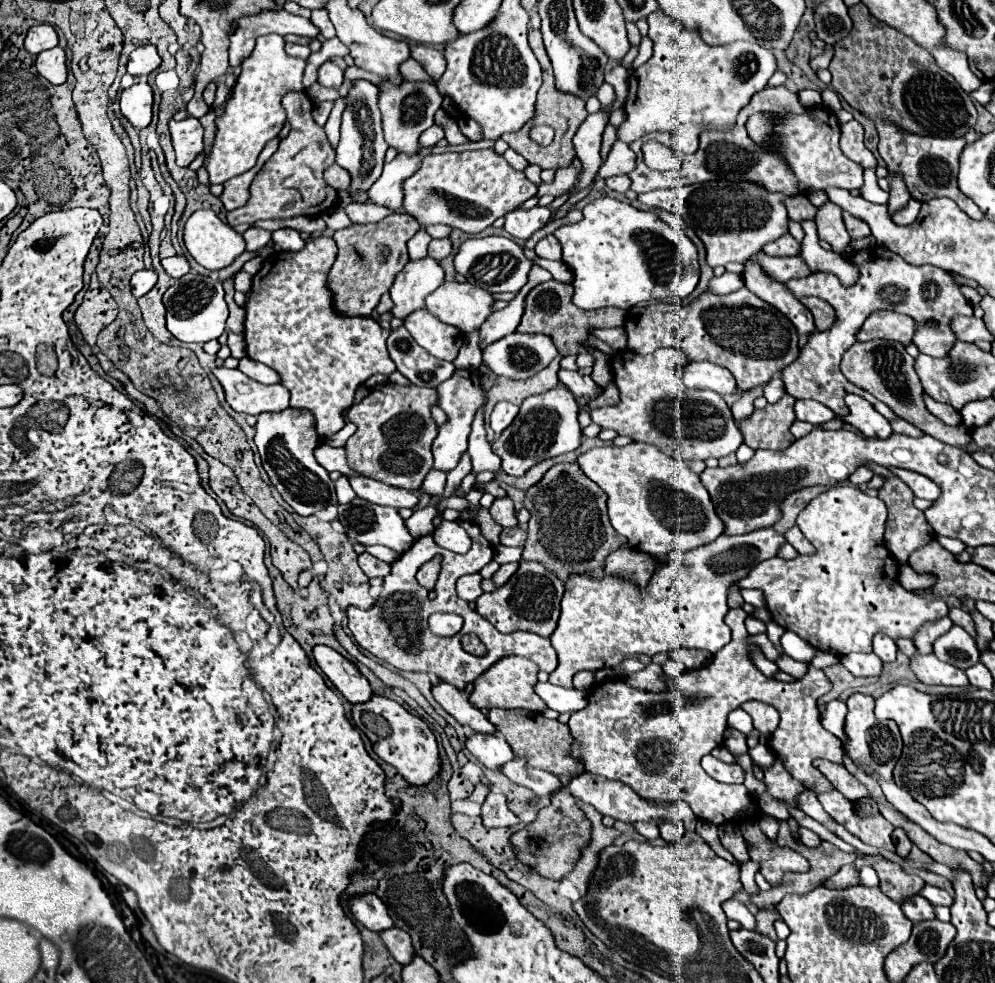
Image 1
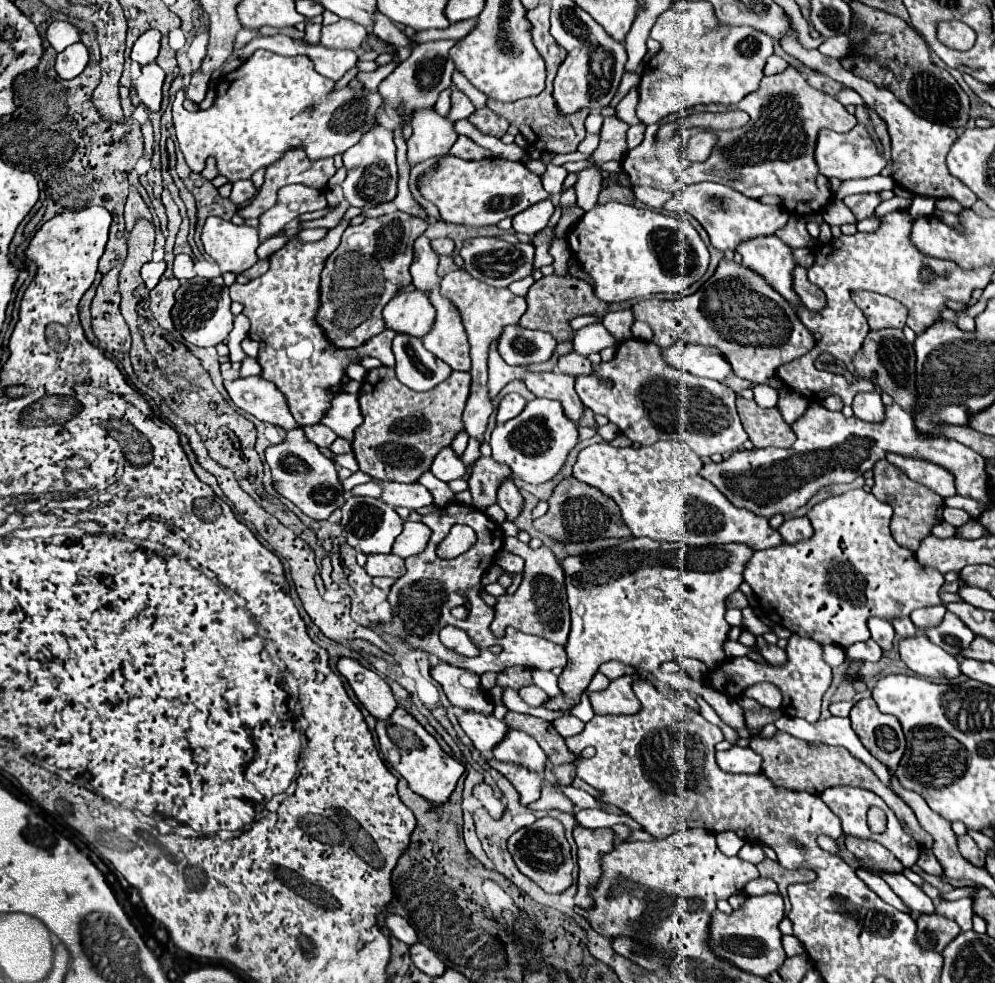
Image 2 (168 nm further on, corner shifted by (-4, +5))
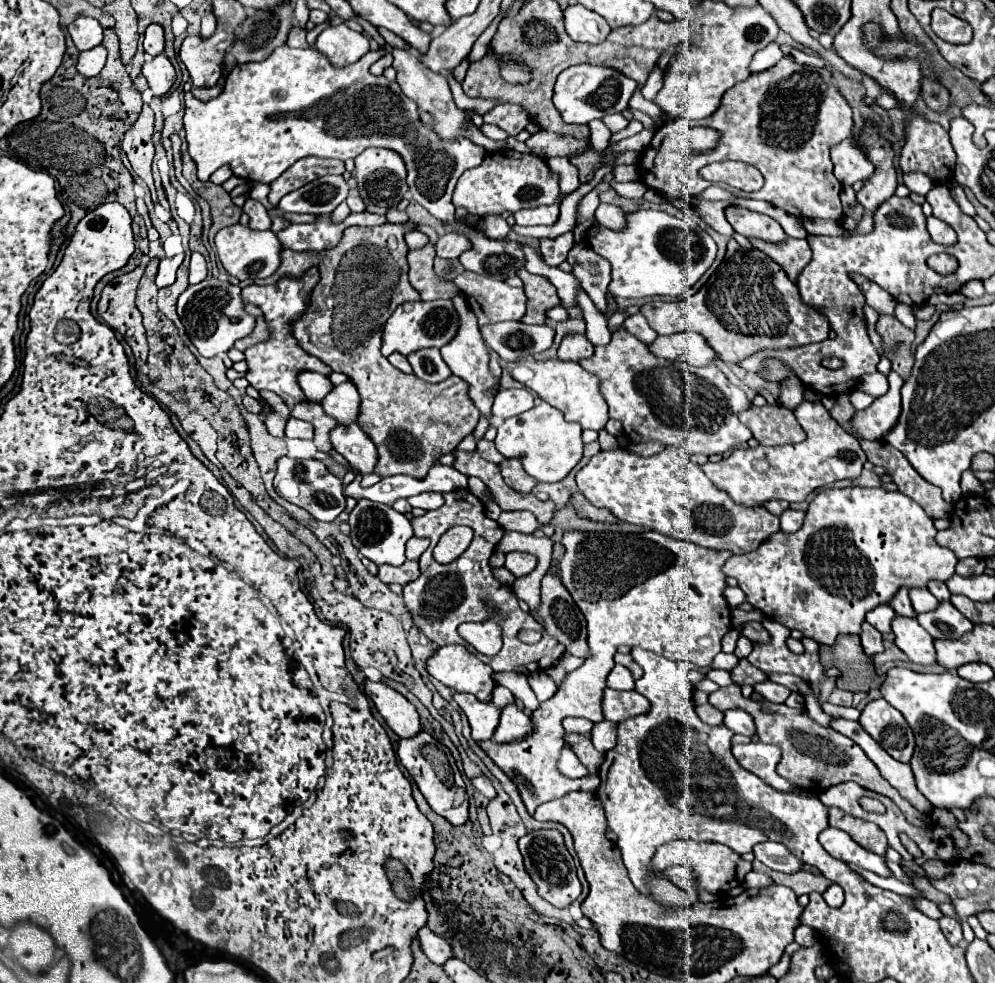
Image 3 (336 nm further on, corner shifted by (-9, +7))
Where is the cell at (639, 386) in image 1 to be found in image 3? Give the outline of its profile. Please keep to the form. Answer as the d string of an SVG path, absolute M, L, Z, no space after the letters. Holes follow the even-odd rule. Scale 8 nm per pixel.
M624 325L612 333L608 345L596 347L592 357L578 363L602 379L602 395L610 407L610 419L618 419L624 425L624 437L632 443L660 441L710 457L736 449L752 437L752 431L738 419L738 413L752 403L716 365L690 367L658 359Z

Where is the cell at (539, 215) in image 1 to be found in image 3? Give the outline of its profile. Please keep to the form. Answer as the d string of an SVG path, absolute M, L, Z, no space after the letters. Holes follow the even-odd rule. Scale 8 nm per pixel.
M538 205L536 209L524 209L520 213L514 213L518 225L554 225L560 213L560 205Z

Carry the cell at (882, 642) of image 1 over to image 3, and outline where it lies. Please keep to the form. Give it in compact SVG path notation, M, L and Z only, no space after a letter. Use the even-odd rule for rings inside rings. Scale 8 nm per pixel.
M878 605L878 609L872 609L866 613L866 621L874 625L880 633L888 633L892 627L892 619L896 613L892 613L892 607L888 605Z

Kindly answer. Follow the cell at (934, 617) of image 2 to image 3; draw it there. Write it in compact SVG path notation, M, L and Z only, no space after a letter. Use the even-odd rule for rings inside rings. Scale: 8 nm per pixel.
M910 589L910 601L916 613L932 611L938 605L938 599L928 589Z

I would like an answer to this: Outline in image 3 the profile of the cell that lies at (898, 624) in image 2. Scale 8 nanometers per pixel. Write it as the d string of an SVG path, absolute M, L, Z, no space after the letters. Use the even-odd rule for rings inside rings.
M900 589L900 593L896 593L896 597L892 597L890 607L896 611L896 615L916 617L916 611L912 609L912 603L908 599L908 589Z

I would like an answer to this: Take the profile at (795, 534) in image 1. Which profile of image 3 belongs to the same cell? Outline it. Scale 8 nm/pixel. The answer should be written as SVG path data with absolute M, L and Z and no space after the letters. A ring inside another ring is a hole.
M786 509L782 515L780 515L780 521L782 521L782 531L784 533L794 533L802 527L802 521L804 521L804 511L794 511L794 509Z

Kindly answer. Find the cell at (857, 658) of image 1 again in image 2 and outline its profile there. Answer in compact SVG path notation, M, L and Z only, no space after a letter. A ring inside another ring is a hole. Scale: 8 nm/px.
M873 639L863 641L863 643L855 643L855 645L847 647L847 649L845 649L845 653L847 653L847 657L849 657L849 659L857 659L857 661L871 661L871 663L877 663L877 661L881 659L881 655L883 655L881 647L879 647Z

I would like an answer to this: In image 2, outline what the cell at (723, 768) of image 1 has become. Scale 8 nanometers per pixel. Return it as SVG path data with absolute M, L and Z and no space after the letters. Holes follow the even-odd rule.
M731 747L727 751L717 751L715 755L719 769L727 771L727 773L759 773L761 769L761 757L751 751L751 749L743 749L743 747Z

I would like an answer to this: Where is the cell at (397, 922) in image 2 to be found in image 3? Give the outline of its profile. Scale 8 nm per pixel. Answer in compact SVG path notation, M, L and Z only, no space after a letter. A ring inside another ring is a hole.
M426 927L426 929L420 929L418 939L420 939L422 949L424 949L424 953L428 955L428 959L430 959L432 963L436 963L436 965L444 965L444 961L448 961L448 959L454 957L452 945L450 945L446 939L442 939L440 935L432 933L428 927Z

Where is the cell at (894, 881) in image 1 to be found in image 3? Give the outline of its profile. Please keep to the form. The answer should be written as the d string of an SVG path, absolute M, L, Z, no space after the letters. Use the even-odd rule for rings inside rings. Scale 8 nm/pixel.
M828 809L828 823L832 827L846 831L864 849L870 849L876 855L886 853L886 847L888 847L886 835L878 825L872 825L868 821L860 821L858 817L852 817L840 809Z

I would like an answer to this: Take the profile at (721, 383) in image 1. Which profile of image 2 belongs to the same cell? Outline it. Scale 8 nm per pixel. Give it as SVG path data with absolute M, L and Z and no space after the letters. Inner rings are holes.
M675 343L673 347L663 349L663 359L691 375L715 379L719 383L727 381L727 377L733 373L727 359L717 349L693 345L693 343Z

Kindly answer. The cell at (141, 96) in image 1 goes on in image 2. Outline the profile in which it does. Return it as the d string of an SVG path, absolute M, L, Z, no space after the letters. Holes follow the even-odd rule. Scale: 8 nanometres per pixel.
M151 63L143 67L143 73L135 83L135 95L149 111L159 111L163 79L165 79L165 71L157 63Z

